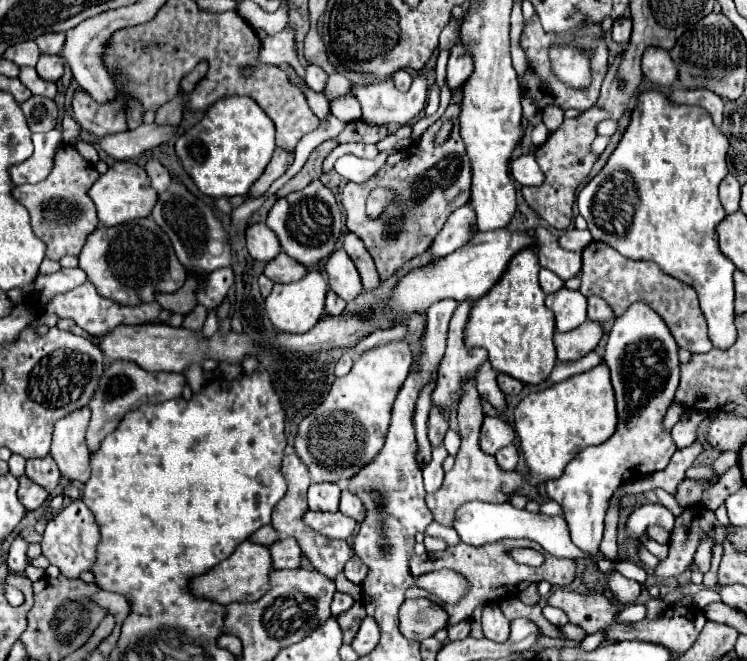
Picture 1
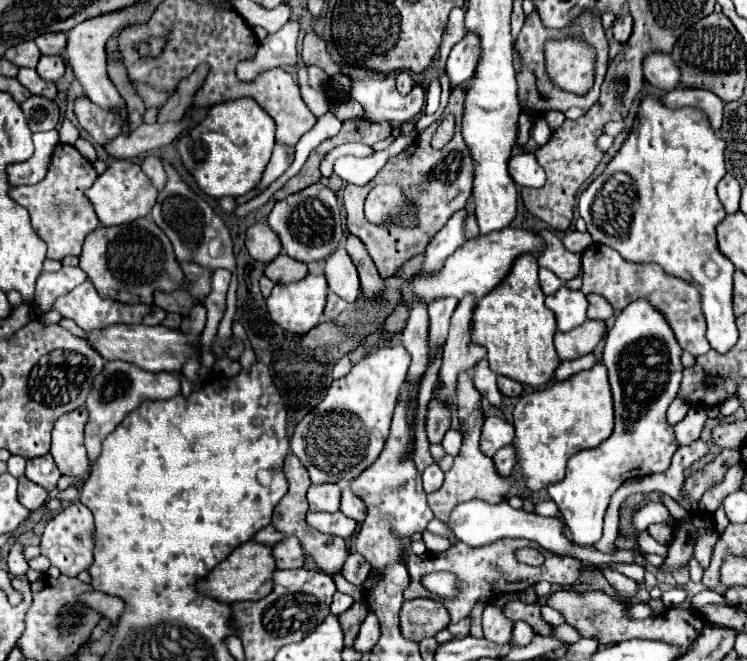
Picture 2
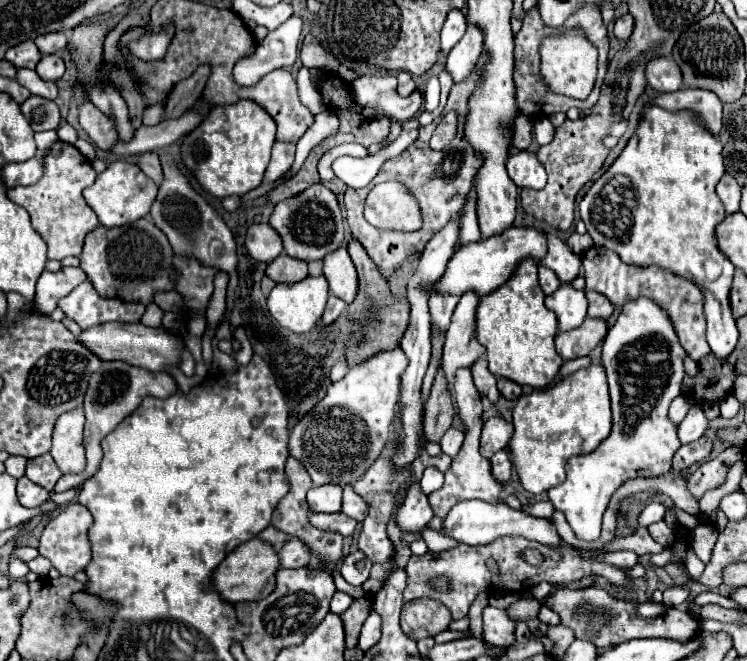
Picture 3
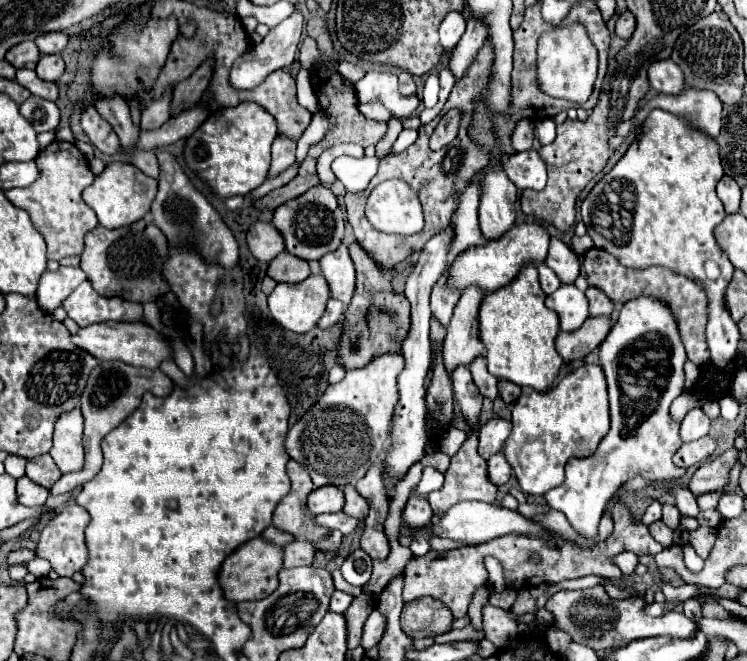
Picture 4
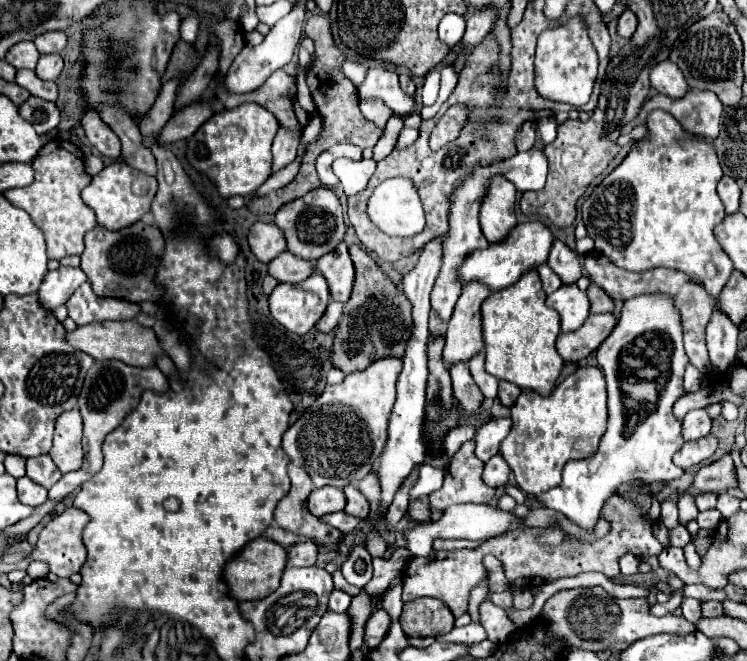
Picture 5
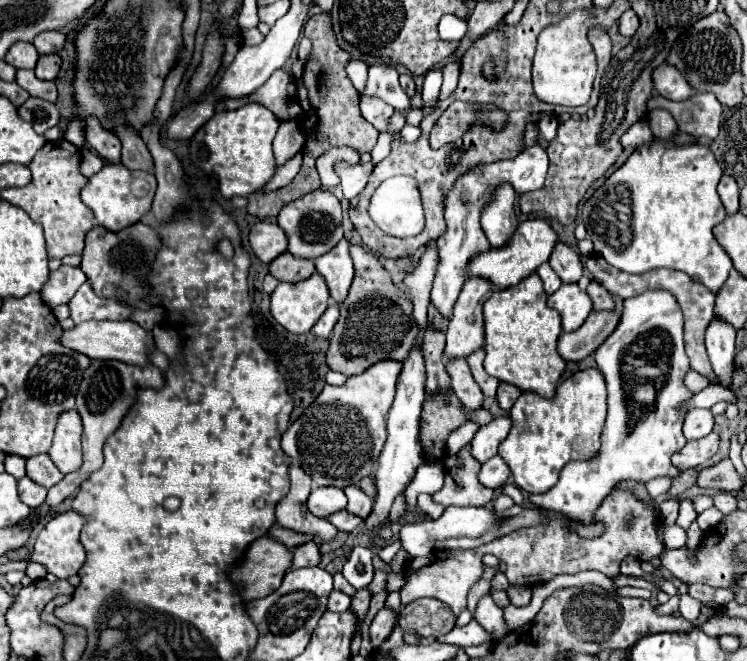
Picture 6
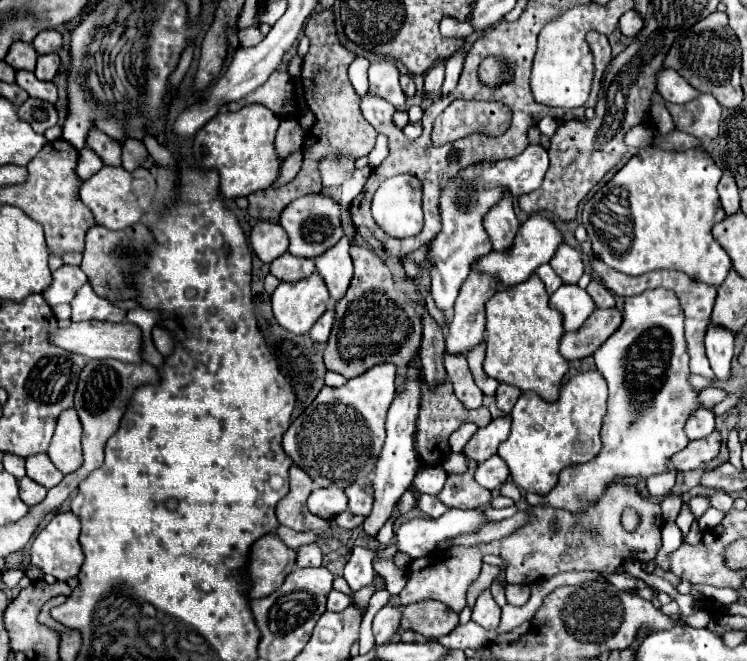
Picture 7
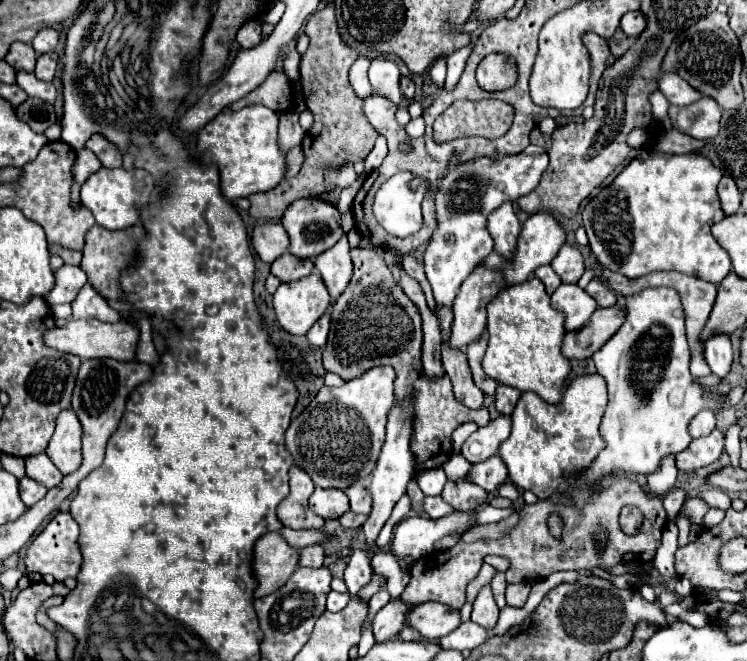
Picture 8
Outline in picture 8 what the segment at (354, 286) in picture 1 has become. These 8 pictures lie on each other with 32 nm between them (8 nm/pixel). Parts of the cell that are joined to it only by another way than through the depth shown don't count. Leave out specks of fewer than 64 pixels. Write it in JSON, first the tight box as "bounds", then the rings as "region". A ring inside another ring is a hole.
{"bounds":[314,236,352,298],"region":[[[342,236],[332,250],[314,258],[314,266],[318,268],[328,292],[332,298],[338,298],[350,282],[352,276],[352,260],[350,260],[350,246],[348,238]]]}

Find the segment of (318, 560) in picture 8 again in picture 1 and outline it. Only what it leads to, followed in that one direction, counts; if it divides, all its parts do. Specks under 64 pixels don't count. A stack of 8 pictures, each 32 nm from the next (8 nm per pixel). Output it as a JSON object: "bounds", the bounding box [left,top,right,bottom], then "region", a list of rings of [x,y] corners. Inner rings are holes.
{"bounds":[268,538,302,568],"region":[[[294,538],[276,540],[268,550],[272,554],[274,568],[298,568],[300,558],[302,558],[302,550],[298,548],[298,542]]]}

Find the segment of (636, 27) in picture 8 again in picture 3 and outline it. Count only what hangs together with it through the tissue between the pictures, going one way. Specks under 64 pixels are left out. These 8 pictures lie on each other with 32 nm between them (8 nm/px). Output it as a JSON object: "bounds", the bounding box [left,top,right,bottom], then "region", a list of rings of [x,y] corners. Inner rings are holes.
{"bounds":[614,14,634,40],"region":[[[630,14],[620,16],[620,18],[616,20],[616,24],[614,24],[614,36],[616,36],[618,40],[628,40],[630,34],[632,34],[632,28],[634,28],[632,16],[630,16]]]}

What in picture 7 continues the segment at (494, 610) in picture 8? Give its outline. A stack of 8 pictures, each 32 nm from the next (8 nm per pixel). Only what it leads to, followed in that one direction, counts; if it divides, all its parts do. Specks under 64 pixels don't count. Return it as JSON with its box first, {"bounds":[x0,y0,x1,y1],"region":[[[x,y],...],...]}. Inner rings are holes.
{"bounds":[472,590,500,630],"region":[[[490,590],[482,592],[482,596],[476,600],[476,606],[472,610],[472,620],[478,622],[486,630],[496,630],[500,626],[500,606],[496,606]]]}

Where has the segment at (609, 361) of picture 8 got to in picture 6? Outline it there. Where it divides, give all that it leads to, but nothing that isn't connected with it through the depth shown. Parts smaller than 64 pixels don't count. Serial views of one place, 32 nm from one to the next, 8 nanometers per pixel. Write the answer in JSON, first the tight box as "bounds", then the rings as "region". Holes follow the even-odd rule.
{"bounds":[530,290,692,526],"region":[[[654,290],[654,292],[644,292],[640,296],[624,300],[620,324],[604,340],[604,344],[594,352],[594,358],[596,358],[598,370],[604,374],[606,384],[608,384],[608,418],[606,418],[606,428],[602,432],[602,446],[600,446],[598,454],[590,460],[568,462],[562,470],[560,482],[552,490],[530,496],[530,502],[538,504],[546,510],[560,510],[570,520],[574,520],[582,526],[594,524],[596,510],[620,482],[624,482],[628,478],[648,482],[654,478],[678,478],[680,476],[680,470],[670,462],[670,458],[674,452],[678,452],[686,444],[686,438],[682,434],[684,414],[678,412],[678,406],[682,402],[686,402],[692,396],[692,392],[688,392],[684,386],[684,374],[688,370],[688,356],[684,354],[682,312],[676,304],[676,298],[670,292]]]}

